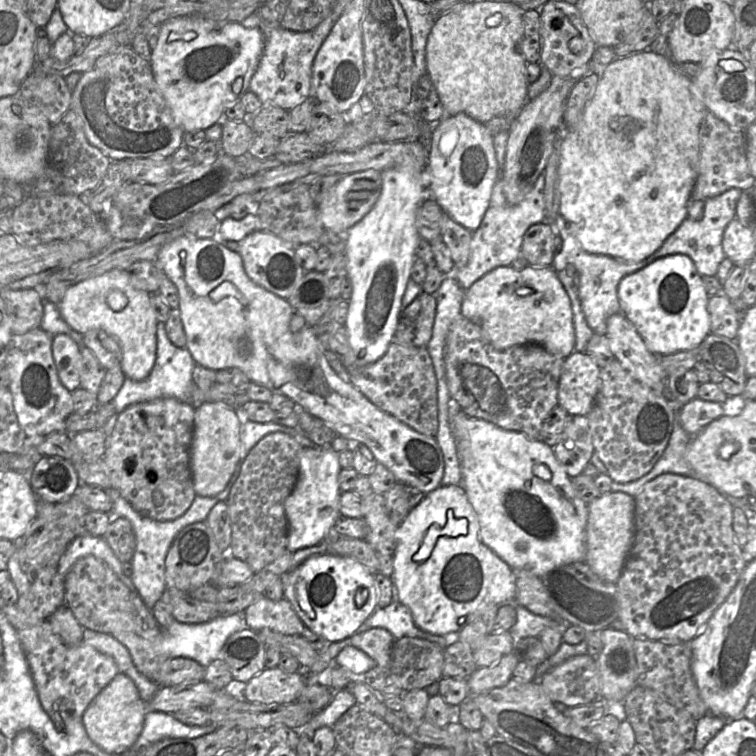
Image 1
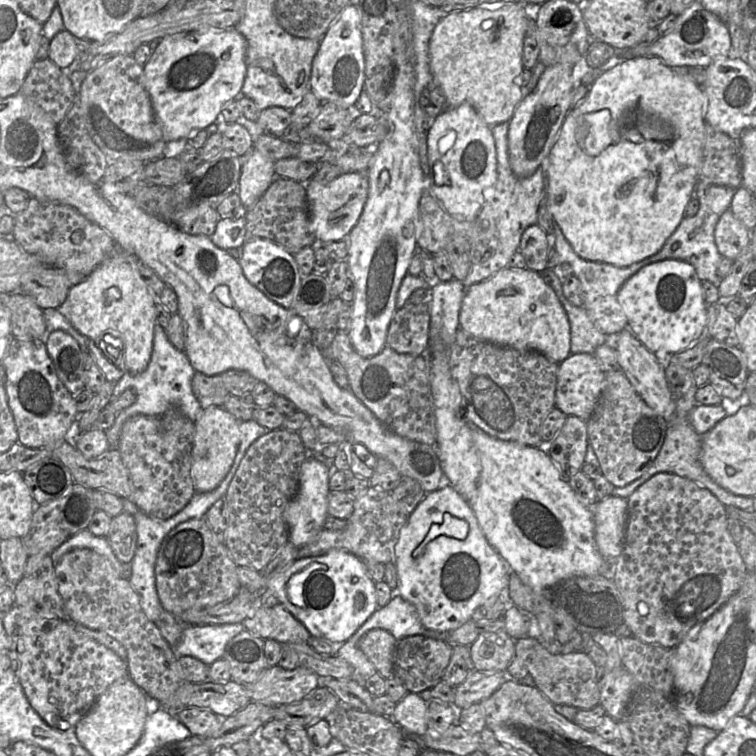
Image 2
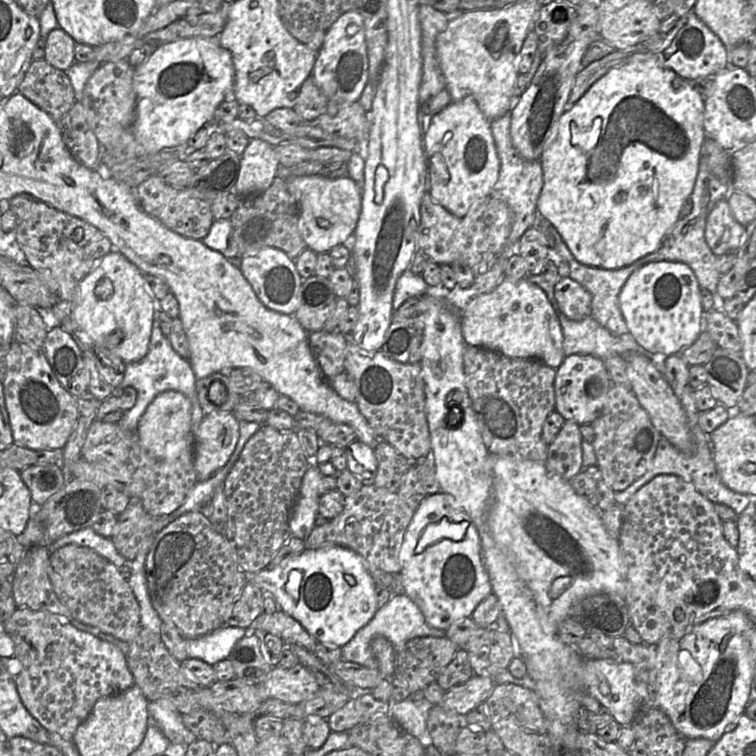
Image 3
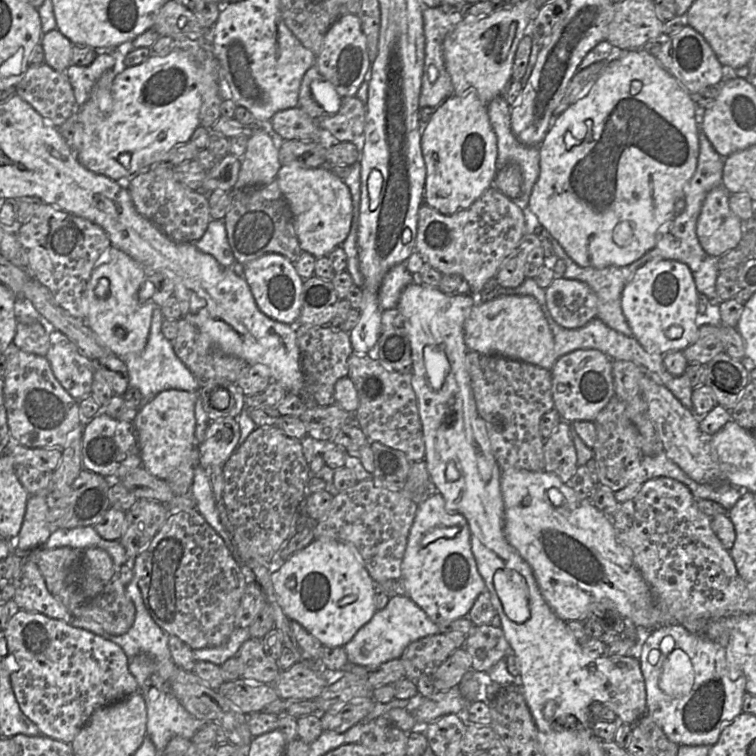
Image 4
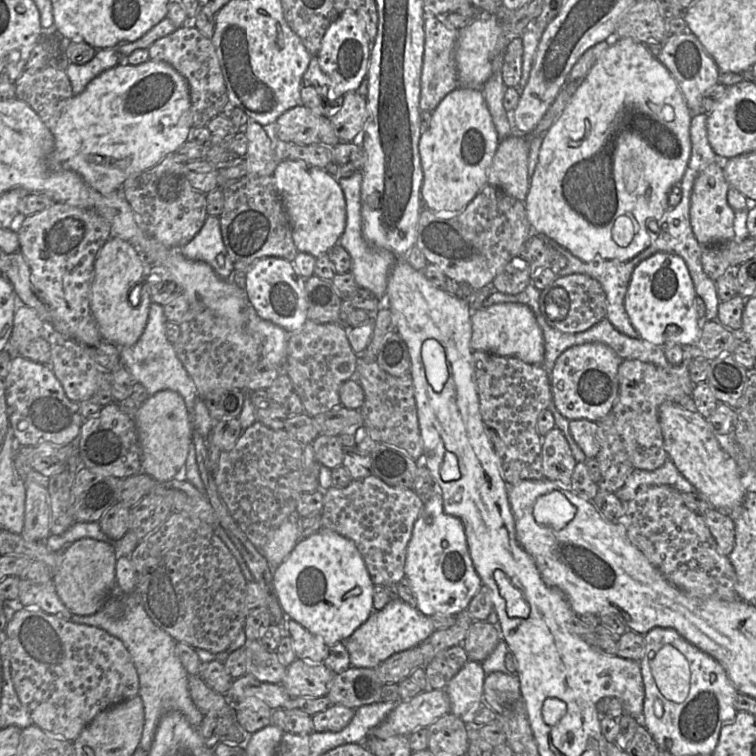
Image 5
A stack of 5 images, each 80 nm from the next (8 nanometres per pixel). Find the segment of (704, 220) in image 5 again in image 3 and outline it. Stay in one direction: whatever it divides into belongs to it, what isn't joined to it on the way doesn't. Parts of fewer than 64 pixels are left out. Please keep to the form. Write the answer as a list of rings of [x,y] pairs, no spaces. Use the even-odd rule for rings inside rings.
[[[727,199],[720,200],[707,217],[705,240],[717,257],[736,253],[742,247],[745,227],[733,216]]]

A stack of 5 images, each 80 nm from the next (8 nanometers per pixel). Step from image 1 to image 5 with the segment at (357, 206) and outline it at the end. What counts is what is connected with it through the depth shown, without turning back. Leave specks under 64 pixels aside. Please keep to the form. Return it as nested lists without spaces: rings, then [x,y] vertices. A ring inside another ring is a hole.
[[[300,160],[279,162],[272,177],[289,219],[297,251],[314,258],[327,254],[339,242],[346,226],[346,202],[338,181],[326,170]]]

